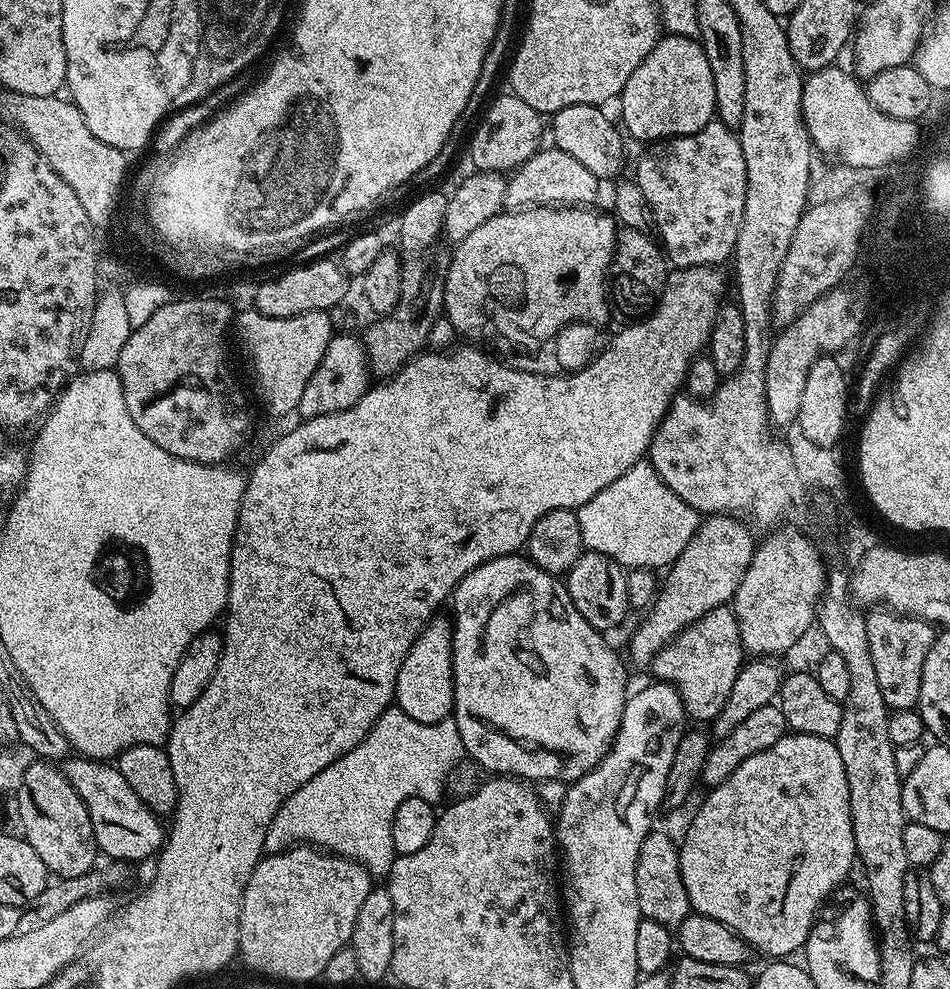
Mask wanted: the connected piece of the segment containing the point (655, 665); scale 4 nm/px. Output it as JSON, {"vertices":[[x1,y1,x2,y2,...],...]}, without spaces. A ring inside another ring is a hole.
{"vertices":[[725,606,710,610,683,628,664,648,657,650,650,661,650,669,657,681,676,688,684,711,691,719,693,716,696,722,711,722,726,706,745,656,744,647,740,645,735,611]]}

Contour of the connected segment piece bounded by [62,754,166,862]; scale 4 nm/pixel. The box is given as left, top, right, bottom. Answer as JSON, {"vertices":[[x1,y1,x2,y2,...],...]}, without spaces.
{"vertices":[[76,754,63,761,62,771,74,790,78,790,78,798,82,798,86,814,90,814,90,826,94,826,96,847,103,855,105,852,108,860,133,862,159,853,166,839,165,825,160,825,161,817,130,790,130,782,122,778,115,763]]}

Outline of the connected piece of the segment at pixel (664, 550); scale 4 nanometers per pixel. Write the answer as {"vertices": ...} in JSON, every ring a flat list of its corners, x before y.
{"vertices":[[647,459,639,460,634,466,630,466,630,470,626,470,626,474,622,474,620,478,614,478,614,482,610,482,602,490,598,490,598,494,594,494,594,498,590,498,590,502,586,502,581,508,575,509,575,513,578,518,578,530,582,534,582,542,585,549,598,554,606,554,611,560,618,562,620,567,625,570,630,568,667,569,678,558,678,554,682,554,686,542,690,542,692,535,700,529,700,521,702,519,701,513,695,512,690,506,686,506,686,502,682,502,682,498,678,498,678,494,674,494,674,490,670,490,670,486,666,486,666,482,662,482,662,478]]}

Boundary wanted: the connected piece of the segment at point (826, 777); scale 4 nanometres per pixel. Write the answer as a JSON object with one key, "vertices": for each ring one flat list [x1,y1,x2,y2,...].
{"vertices":[[801,732,785,734,781,740,774,742,766,750,746,758,734,774,730,774,722,783,715,785,712,792,704,800,704,808,696,812,696,817,688,824,684,832,684,841,679,841,680,869,682,870,682,882,686,886,686,894,692,912,701,912,706,918,714,918,722,922,726,927,735,932,741,940,748,943,749,949,765,952,768,958,788,958,791,952,799,953,812,925,818,919,821,911,820,903,828,895,835,893,845,883,848,871,857,863,856,847,854,846,854,826,850,818,850,786,846,782,846,766,842,766,842,754,838,754,835,743,821,736,811,736]]}

